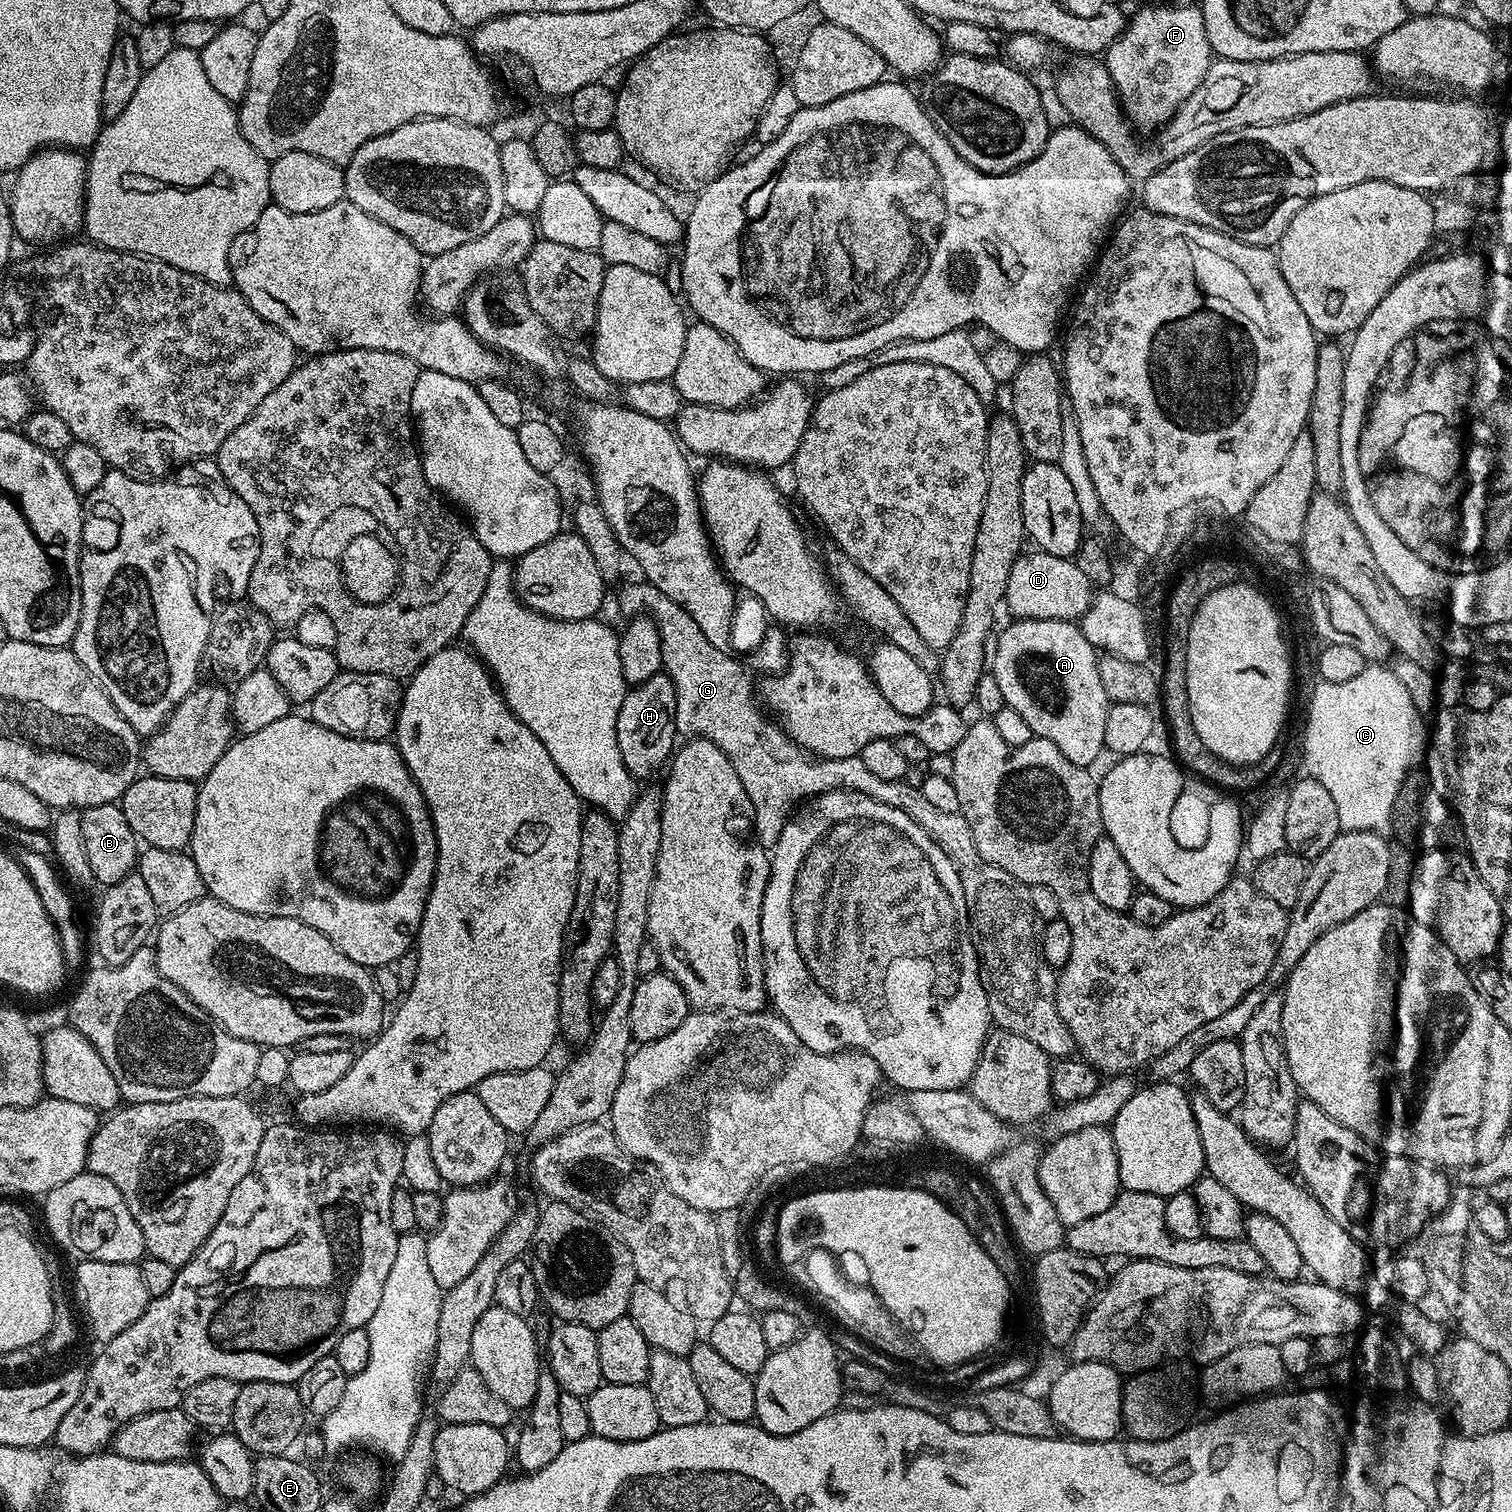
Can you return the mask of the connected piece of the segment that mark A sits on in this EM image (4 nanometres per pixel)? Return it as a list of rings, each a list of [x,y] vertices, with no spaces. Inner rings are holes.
[[[1016,618],[1011,622],[1013,624],[1000,637],[998,637],[999,635],[995,637],[994,651],[990,656],[990,672],[997,679],[999,689],[1002,690],[1002,698],[1005,705],[1018,710],[1018,714],[1022,714],[1022,719],[1026,722],[1026,726],[1030,726],[1033,737],[1045,740],[1046,742],[1054,742],[1054,746],[1058,746],[1058,750],[1062,750],[1062,754],[1066,754],[1066,758],[1078,766],[1082,766],[1083,768],[1092,766],[1092,763],[1099,758],[1100,752],[1103,753],[1105,751],[1106,714],[1110,707],[1110,701],[1106,698],[1106,690],[1102,690],[1102,682],[1098,678],[1097,649],[1093,648],[1090,642],[1086,642],[1086,638],[1082,634],[1080,627],[1070,620],[1022,620]]]

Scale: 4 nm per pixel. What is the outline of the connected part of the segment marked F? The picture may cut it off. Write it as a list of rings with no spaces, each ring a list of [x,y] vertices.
[[[1180,4],[1177,8],[1140,8],[1136,13],[1131,13],[1130,19],[1125,23],[1124,33],[1121,34],[1112,45],[1103,53],[1102,63],[1108,68],[1108,73],[1112,79],[1112,85],[1116,88],[1116,95],[1120,97],[1120,107],[1124,110],[1124,115],[1128,117],[1129,124],[1140,134],[1155,134],[1161,128],[1172,120],[1176,111],[1180,109],[1186,102],[1186,98],[1190,98],[1190,94],[1194,94],[1194,90],[1198,90],[1198,86],[1202,86],[1202,82],[1206,78],[1208,68],[1214,59],[1214,53],[1210,42],[1206,38],[1206,22],[1202,10],[1195,4]]]

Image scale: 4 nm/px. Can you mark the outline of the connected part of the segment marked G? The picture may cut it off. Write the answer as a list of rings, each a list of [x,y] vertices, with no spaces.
[[[639,583],[628,584],[621,590],[620,608],[628,618],[647,614],[658,626],[662,642],[663,671],[667,672],[674,682],[676,691],[676,731],[684,738],[692,737],[714,742],[714,746],[718,746],[718,750],[722,750],[726,758],[730,758],[730,766],[734,766],[734,774],[738,774],[742,790],[746,790],[746,798],[750,798],[752,803],[752,827],[756,839],[765,846],[775,846],[793,815],[792,807],[799,800],[819,798],[824,792],[837,790],[866,794],[866,798],[874,798],[874,802],[894,806],[902,810],[902,814],[914,818],[914,822],[918,822],[918,826],[922,826],[922,830],[926,830],[926,834],[930,834],[930,838],[934,838],[936,845],[948,855],[950,862],[954,862],[954,870],[958,870],[958,892],[968,911],[966,927],[976,948],[976,957],[980,959],[980,981],[986,990],[992,1024],[996,1028],[1005,1028],[1014,1034],[1022,1034],[1022,1038],[1030,1038],[1030,1042],[1042,1046],[1042,1050],[1049,1058],[1071,1057],[1074,1052],[1072,1035],[1062,1022],[1062,1014],[1058,1014],[1056,1001],[1058,972],[1057,969],[1050,967],[1040,954],[1040,932],[1034,905],[1030,902],[1029,885],[1014,878],[1014,874],[1006,874],[1002,866],[986,862],[986,858],[978,854],[978,846],[974,846],[970,822],[966,822],[966,818],[959,812],[945,814],[935,808],[922,795],[922,790],[915,783],[908,784],[907,779],[878,778],[868,769],[866,762],[862,762],[860,756],[822,760],[806,754],[762,707],[754,680],[752,684],[751,678],[748,677],[749,669],[743,663],[740,665],[732,652],[723,652],[718,650],[718,646],[710,646],[710,641],[706,639],[706,634],[702,634],[698,622],[694,622],[694,618],[690,618],[690,614],[686,614],[686,610],[678,606],[678,602],[666,598],[666,594],[662,594],[662,590],[658,590],[652,584]]]

